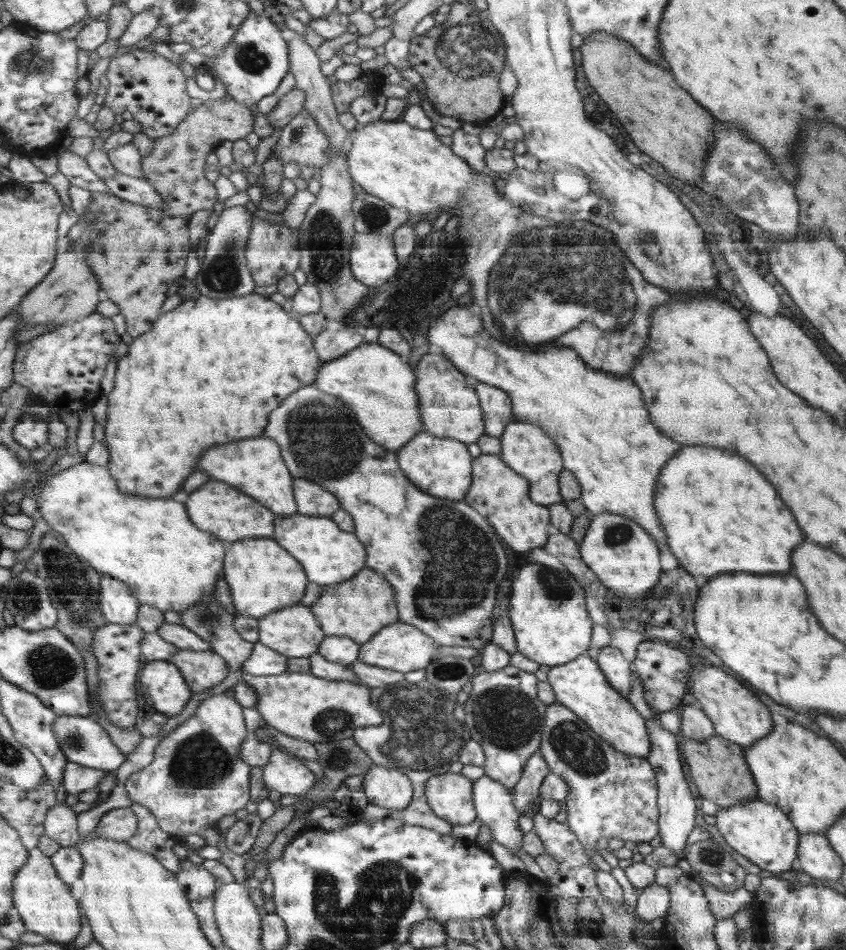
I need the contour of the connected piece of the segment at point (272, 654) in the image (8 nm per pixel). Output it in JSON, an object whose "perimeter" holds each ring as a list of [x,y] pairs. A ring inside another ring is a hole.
{"perimeter":[[[256,641],[255,648],[248,660],[243,662],[243,670],[252,676],[279,675],[288,671],[286,655],[272,650],[272,647],[264,646],[264,643]]]}

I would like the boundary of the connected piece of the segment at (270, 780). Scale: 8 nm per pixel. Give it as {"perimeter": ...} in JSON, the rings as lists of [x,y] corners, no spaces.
{"perimeter":[[[279,749],[272,750],[269,762],[263,766],[263,780],[269,790],[282,795],[305,795],[317,784],[314,772]]]}

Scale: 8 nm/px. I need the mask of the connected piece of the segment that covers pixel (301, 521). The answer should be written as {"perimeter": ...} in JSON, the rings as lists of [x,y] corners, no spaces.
{"perimeter":[[[299,512],[293,515],[280,515],[280,522],[276,522],[276,542],[288,550],[288,554],[296,554],[299,562],[304,562],[304,570],[308,570],[307,578],[322,585],[335,585],[356,576],[367,566],[367,552],[356,540],[354,534],[344,532],[338,528],[331,517],[309,517]]]}

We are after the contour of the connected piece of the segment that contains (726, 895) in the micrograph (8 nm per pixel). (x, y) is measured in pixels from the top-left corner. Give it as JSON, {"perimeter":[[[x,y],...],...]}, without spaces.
{"perimeter":[[[707,883],[704,891],[710,900],[711,910],[718,920],[733,918],[740,908],[745,908],[744,904],[751,903],[754,898],[754,894],[745,890],[744,887],[734,890],[734,892],[723,892]]]}

